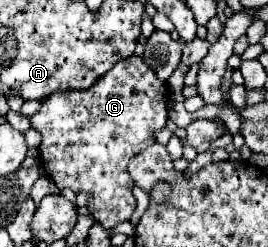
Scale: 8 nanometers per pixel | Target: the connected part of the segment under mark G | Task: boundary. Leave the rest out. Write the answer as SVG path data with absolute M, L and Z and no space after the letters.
M133 54L117 62L113 70L101 76L87 90L55 92L53 96L47 96L45 100L41 100L39 112L31 116L31 128L41 132L43 136L39 154L47 176L59 188L87 192L87 208L91 208L91 216L109 230L113 230L121 222L127 222L137 206L137 200L133 196L133 180L127 172L127 164L137 152L149 148L155 142L155 130L167 126L167 94L167 84L161 82L149 66L145 66L141 56Z

